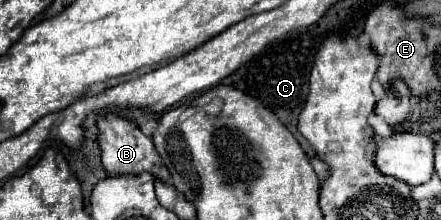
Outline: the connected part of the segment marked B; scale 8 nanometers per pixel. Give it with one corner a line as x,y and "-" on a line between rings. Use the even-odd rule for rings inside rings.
106,115
106,117
98,117
98,129
100,129
98,141
100,141
100,149
102,149
102,165
104,165
104,171
108,177
150,173
156,179
168,183
170,173
164,167
160,155
156,153
152,139
146,137
134,123
130,123
128,119
122,119
118,115

